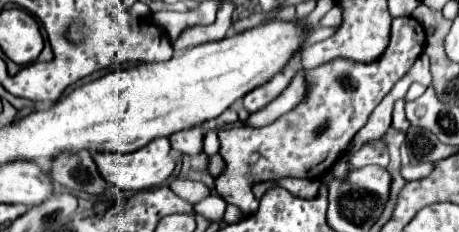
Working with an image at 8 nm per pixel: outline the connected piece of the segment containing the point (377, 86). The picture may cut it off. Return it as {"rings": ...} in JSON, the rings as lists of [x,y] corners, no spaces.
{"rings":[[[394,18],[392,20],[392,36],[386,52],[370,64],[360,64],[344,58],[336,58],[328,64],[322,64],[314,70],[304,70],[304,78],[308,84],[306,98],[280,116],[276,122],[264,128],[246,128],[246,126],[232,126],[218,130],[220,150],[218,154],[224,158],[226,166],[218,178],[214,178],[214,190],[228,202],[236,204],[246,216],[256,212],[256,198],[252,194],[252,186],[260,182],[278,182],[280,178],[320,178],[326,174],[338,158],[346,152],[348,144],[352,142],[354,134],[366,124],[370,112],[380,104],[380,100],[392,90],[392,86],[412,68],[416,58],[423,52],[426,32],[422,24],[414,18]]]}

